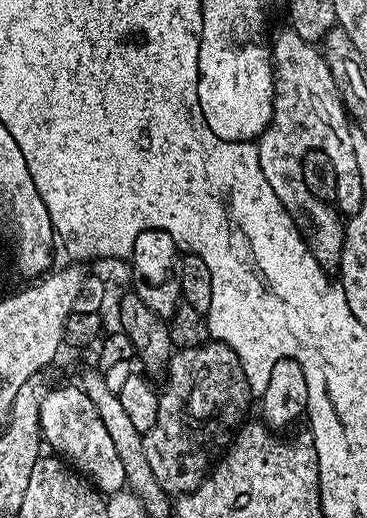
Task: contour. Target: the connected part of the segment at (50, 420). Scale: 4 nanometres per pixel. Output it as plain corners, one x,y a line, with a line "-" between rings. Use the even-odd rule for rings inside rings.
79,385
60,386
39,399
40,432
49,451
55,452
67,462
77,474
91,482
101,495
107,496
125,489
126,473
121,457
106,432
102,419
90,398

